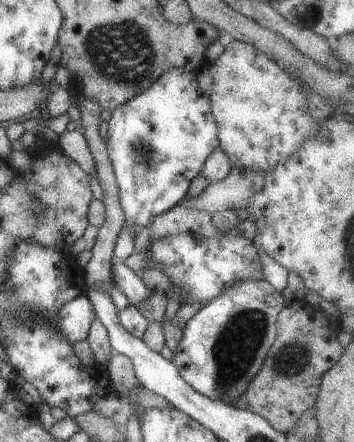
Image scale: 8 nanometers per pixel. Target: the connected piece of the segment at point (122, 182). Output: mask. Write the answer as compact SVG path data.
M174 67L168 69L168 71L164 71L162 75L158 75L158 79L154 79L154 83L151 83L150 87L147 87L144 91L138 92L134 97L122 103L122 105L117 105L114 111L111 111L110 119L107 121L106 131L105 148L116 180L116 187L118 188L119 204L121 205L125 221L123 226L128 227L128 229L134 229L136 225L143 228L144 225L149 225L150 219L154 215L158 215L160 212L166 211L168 208L178 204L178 201L181 201L184 195L186 195L191 179L194 179L200 173L202 163L204 163L206 157L214 149L218 148L217 125L210 111L207 95L202 93L200 87L198 87L195 73L182 69L174 69Z

